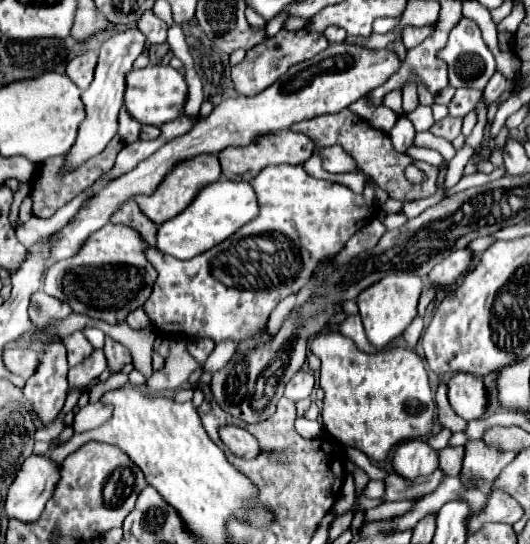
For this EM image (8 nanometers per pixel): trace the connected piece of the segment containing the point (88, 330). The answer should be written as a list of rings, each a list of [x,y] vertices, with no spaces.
[[[85,327],[85,329],[83,329],[83,333],[85,333],[85,337],[93,343],[93,347],[95,347],[95,349],[103,347],[103,339],[105,339],[103,331],[99,331],[99,329],[95,329],[95,327]]]

